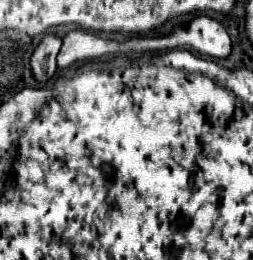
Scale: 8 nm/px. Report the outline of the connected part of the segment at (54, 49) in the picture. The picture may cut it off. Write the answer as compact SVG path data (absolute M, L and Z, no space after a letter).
M45 35L31 55L31 73L39 83L47 83L55 75L55 57L61 49L61 39L57 35Z

